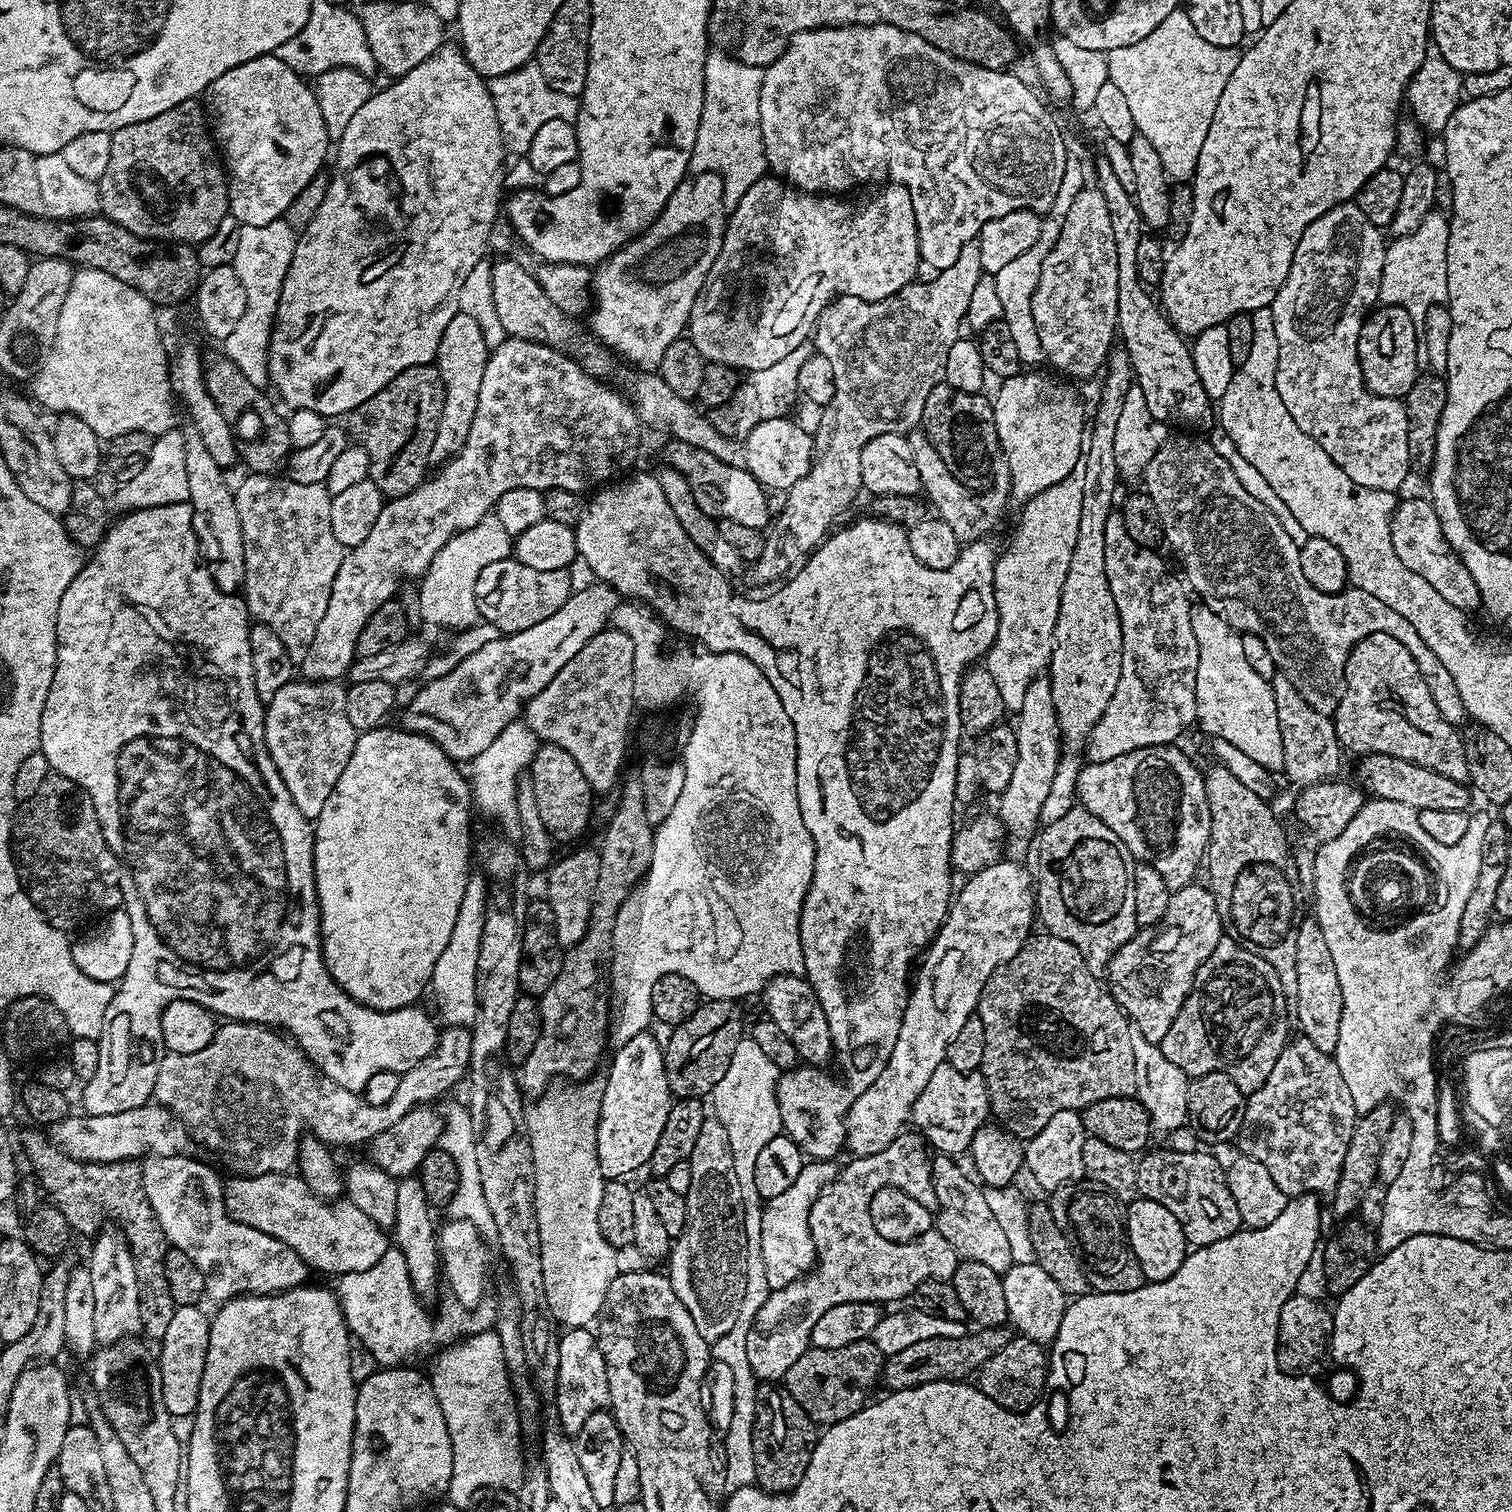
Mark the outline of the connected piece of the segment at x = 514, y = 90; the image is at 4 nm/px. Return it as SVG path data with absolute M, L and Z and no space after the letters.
M535 60L528 61L510 74L489 77L485 84L494 100L498 114L499 128L502 130L505 149L514 156L524 156L538 134L538 129L545 122L564 121L575 123L580 112L579 97L555 91L545 80L541 67Z

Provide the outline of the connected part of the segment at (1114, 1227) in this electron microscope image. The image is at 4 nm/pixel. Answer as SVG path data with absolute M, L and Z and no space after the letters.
M1069 1182L1051 1189L1049 1196L1052 1197L1047 1197L1046 1203L1050 1214L1054 1214L1054 1222L1062 1226L1062 1234L1066 1234L1068 1241L1074 1245L1088 1279L1089 1289L1098 1292L1129 1292L1138 1290L1146 1283L1142 1266L1139 1265L1138 1258L1135 1257L1128 1241L1128 1232L1125 1228L1125 1205L1113 1192L1100 1187L1095 1182Z

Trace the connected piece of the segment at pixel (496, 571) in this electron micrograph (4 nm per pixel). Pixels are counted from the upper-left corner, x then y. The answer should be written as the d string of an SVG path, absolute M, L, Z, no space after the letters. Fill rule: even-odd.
M515 558L490 562L490 566L486 566L486 570L482 570L482 574L478 574L476 583L476 605L480 611L480 620L486 624L493 624L501 634L521 632L530 630L530 626L538 626L538 622L550 618L550 614L554 614L558 610L558 606L562 606L562 602L566 602L566 598L572 595L574 583L572 584L568 575L570 572L566 568L534 570L531 566L522 566L522 562L518 562Z

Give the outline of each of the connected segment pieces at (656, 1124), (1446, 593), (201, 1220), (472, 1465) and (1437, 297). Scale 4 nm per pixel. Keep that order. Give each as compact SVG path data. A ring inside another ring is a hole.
M651 1031L639 1032L631 1036L621 1048L611 1054L612 1065L606 1071L604 1093L602 1094L602 1110L598 1122L598 1166L602 1170L605 1181L628 1178L635 1168L640 1168L651 1161L654 1146L658 1146L658 1138L662 1138L662 1130L666 1126L666 1118L670 1114L674 1097L666 1082L666 1066L661 1041L651 1036Z
M1401 499L1390 522L1390 538L1393 539L1394 551L1404 569L1413 572L1418 578L1426 578L1426 582L1430 582L1430 586L1434 586L1434 590L1446 598L1446 602L1454 602L1454 606L1469 614L1481 607L1478 586L1474 578L1470 578L1470 570L1466 570L1460 561L1460 555L1449 546L1431 499Z
M188 1154L149 1155L142 1164L142 1182L144 1196L158 1218L165 1241L171 1247L182 1250L182 1254L188 1255L194 1266L202 1270L207 1299L223 1302L233 1300L235 1296L270 1296L273 1292L288 1292L291 1288L301 1287L310 1274L310 1268L303 1258L286 1242L278 1242L278 1238L270 1238L270 1234L262 1234L262 1230L254 1230L254 1226L246 1226L235 1220L224 1205L225 1181L216 1177L210 1165L200 1160L191 1160L190 1157Z
M489 1330L479 1336L464 1338L461 1344L449 1343L435 1360L436 1365L432 1372L430 1371L430 1379L434 1394L438 1398L438 1406L442 1406L442 1414L446 1418L446 1430L450 1434L454 1458L447 1499L455 1504L457 1509L463 1510L479 1488L505 1488L507 1492L516 1492L524 1481L526 1471L524 1456L520 1453L522 1417L520 1409L516 1407L516 1394L512 1391L499 1336L495 1331Z
M1433 210L1422 218L1422 226L1414 234L1397 236L1384 249L1380 300L1384 304L1397 304L1410 314L1417 326L1423 325L1424 315L1434 304L1444 304L1448 298L1446 278L1446 246L1450 238L1449 217Z

